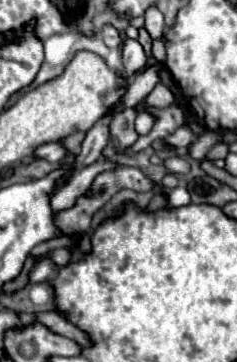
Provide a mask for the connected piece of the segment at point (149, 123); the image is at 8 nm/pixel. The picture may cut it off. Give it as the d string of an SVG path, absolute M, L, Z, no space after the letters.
M139 114L135 120L135 130L139 136L149 134L149 130L153 128L153 116L151 114Z

